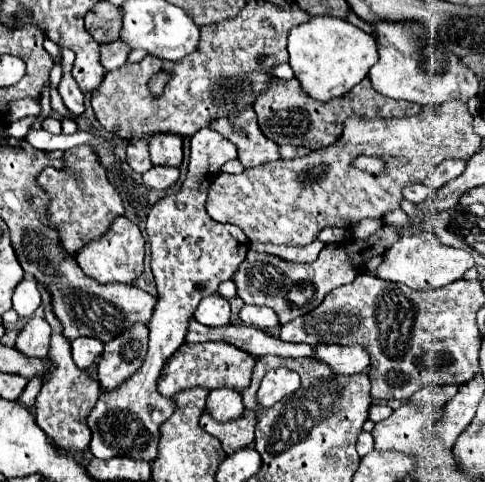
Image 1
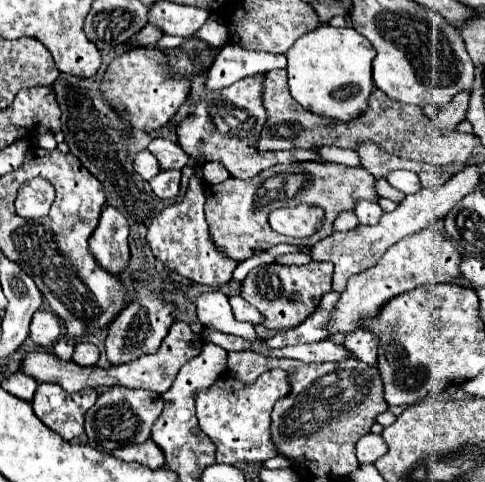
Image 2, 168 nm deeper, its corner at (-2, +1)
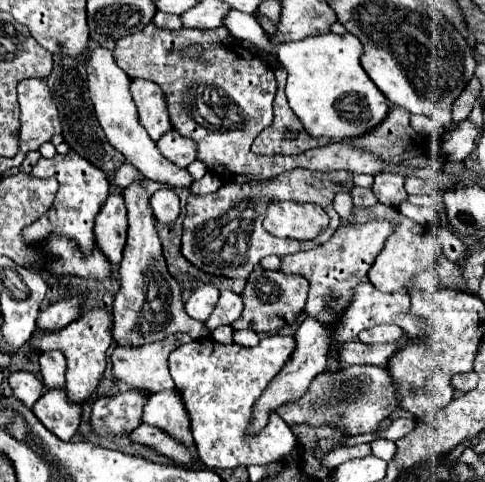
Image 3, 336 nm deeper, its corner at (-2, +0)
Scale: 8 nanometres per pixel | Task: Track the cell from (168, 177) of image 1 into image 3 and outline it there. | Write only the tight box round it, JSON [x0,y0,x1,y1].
[151,187,179,223]

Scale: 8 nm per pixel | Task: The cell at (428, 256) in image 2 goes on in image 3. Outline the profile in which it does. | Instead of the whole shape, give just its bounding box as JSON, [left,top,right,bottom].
[251,279,427,433]

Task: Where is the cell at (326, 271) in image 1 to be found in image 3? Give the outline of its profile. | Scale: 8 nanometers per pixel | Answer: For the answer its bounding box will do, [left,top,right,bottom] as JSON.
[233,265,309,333]

